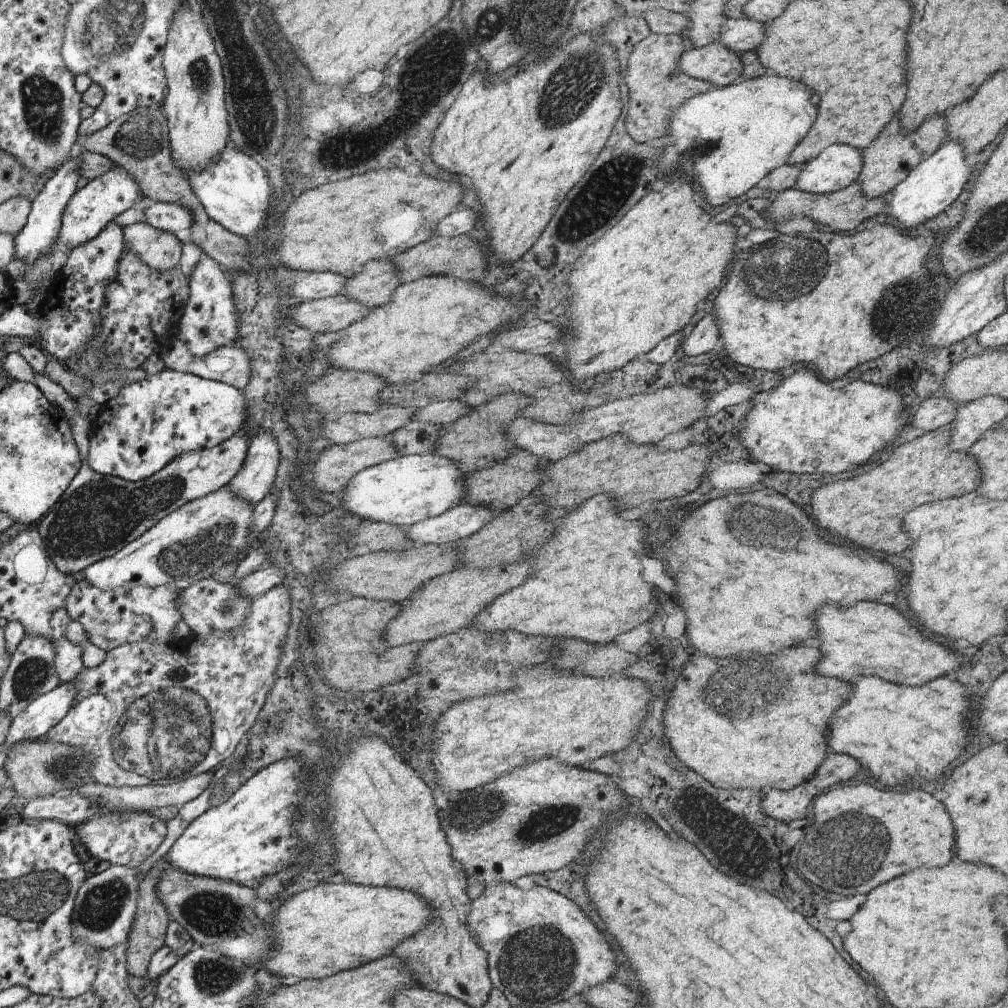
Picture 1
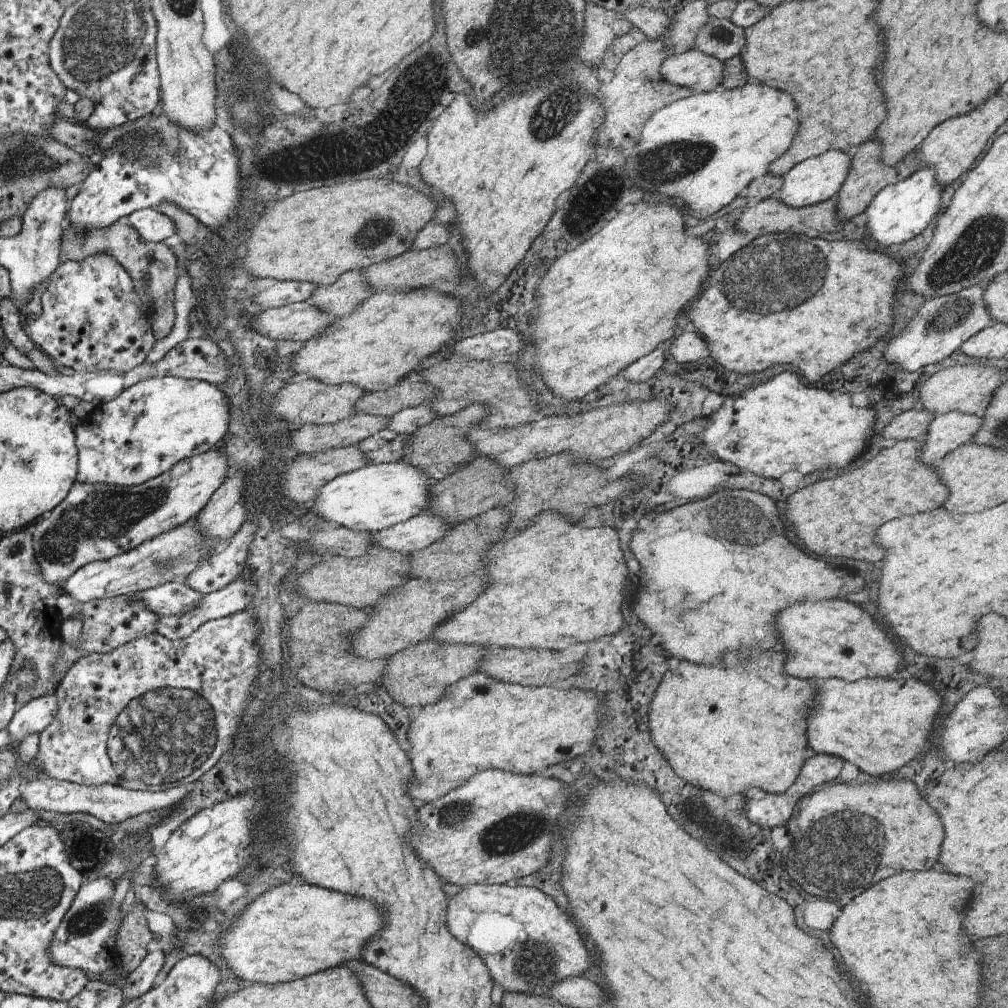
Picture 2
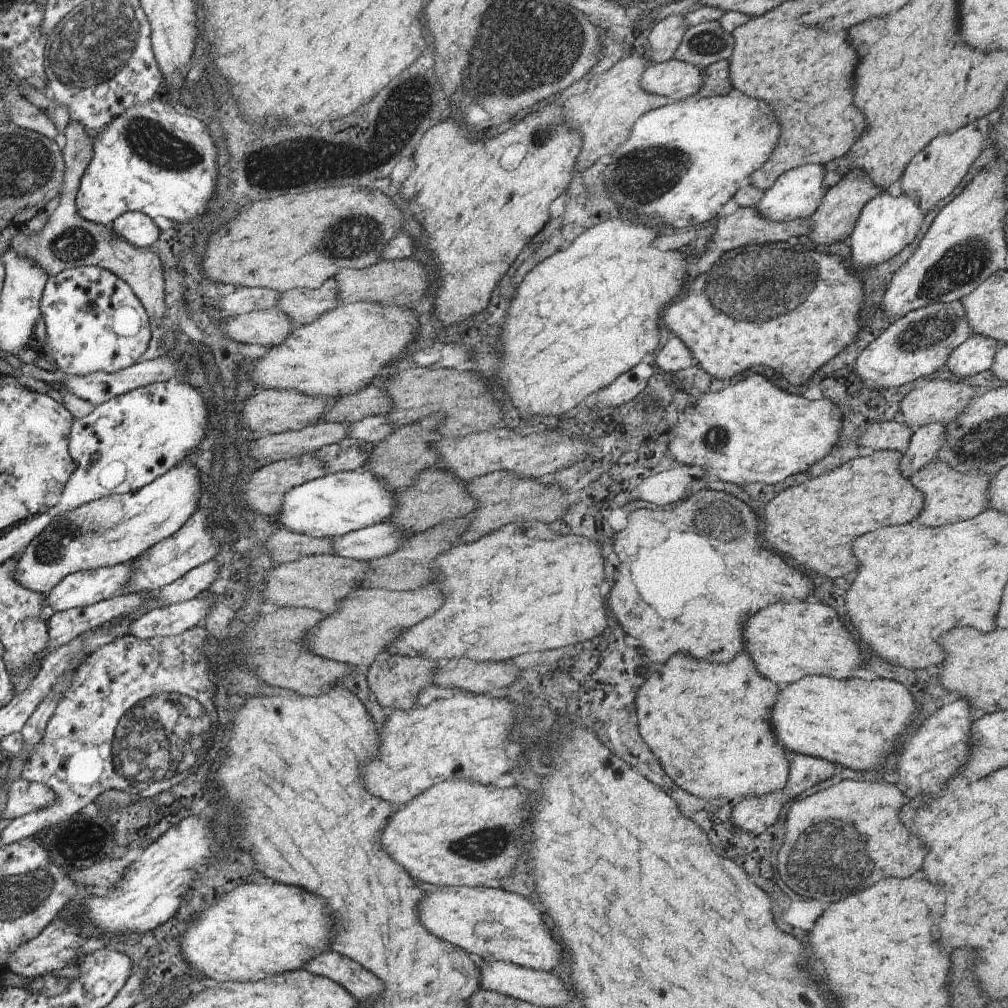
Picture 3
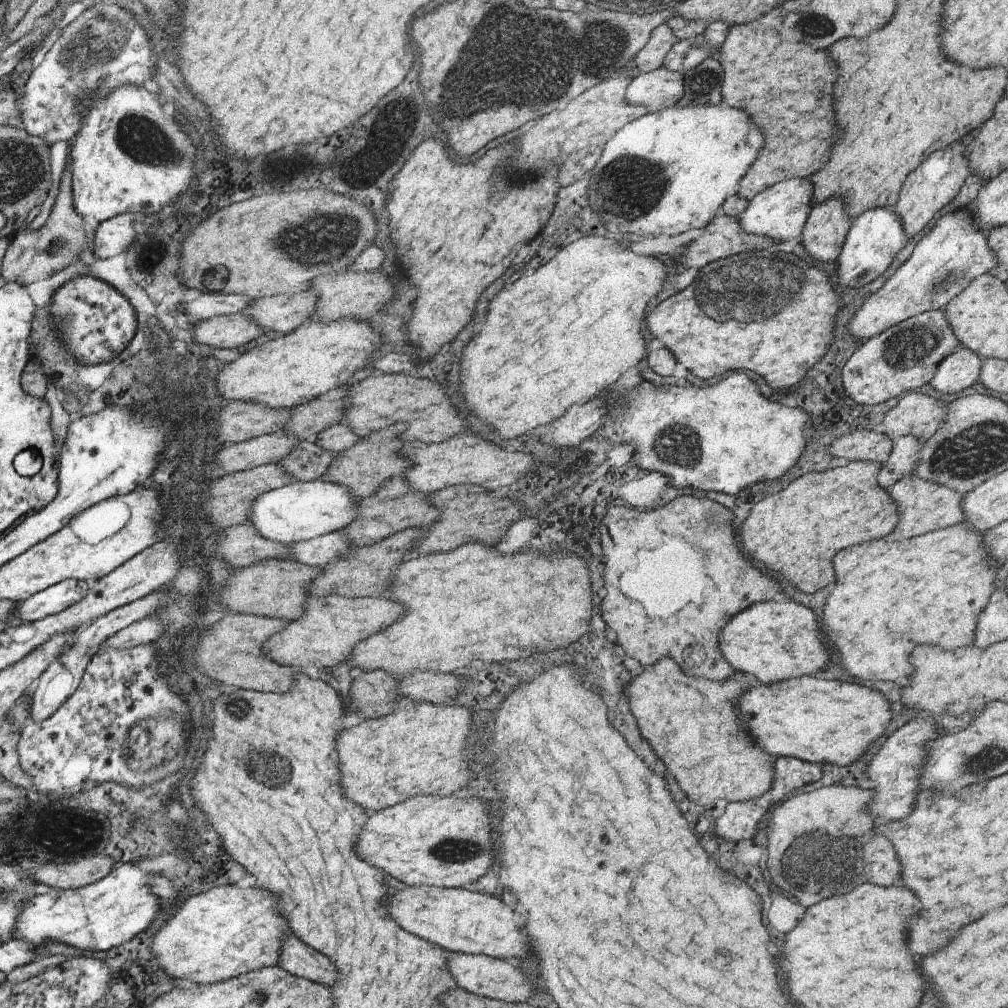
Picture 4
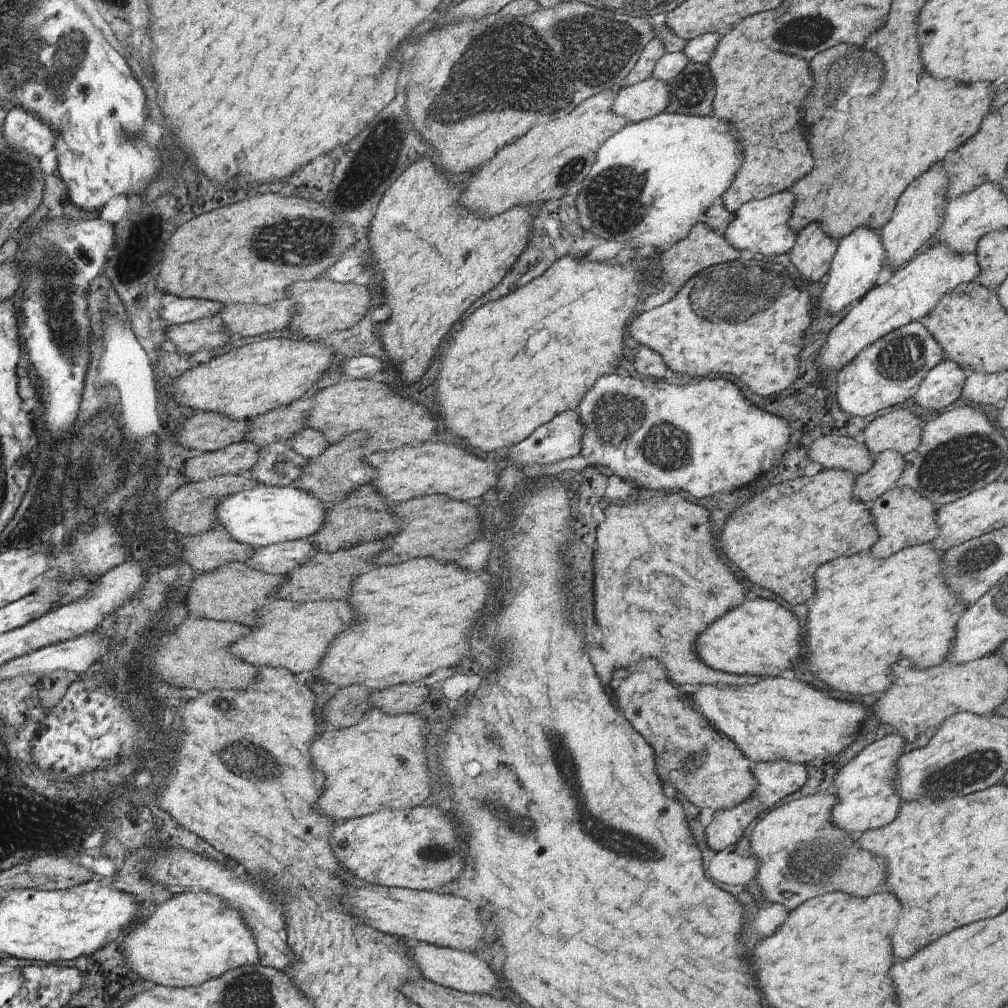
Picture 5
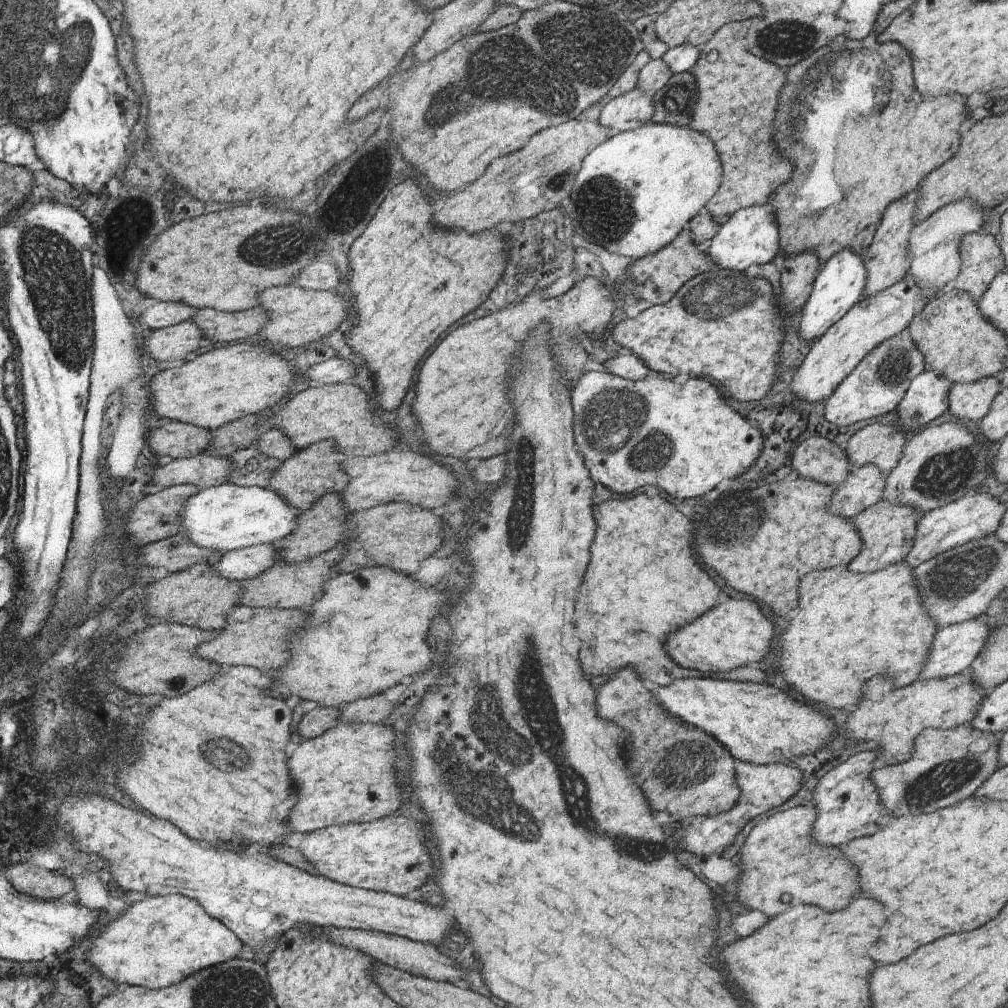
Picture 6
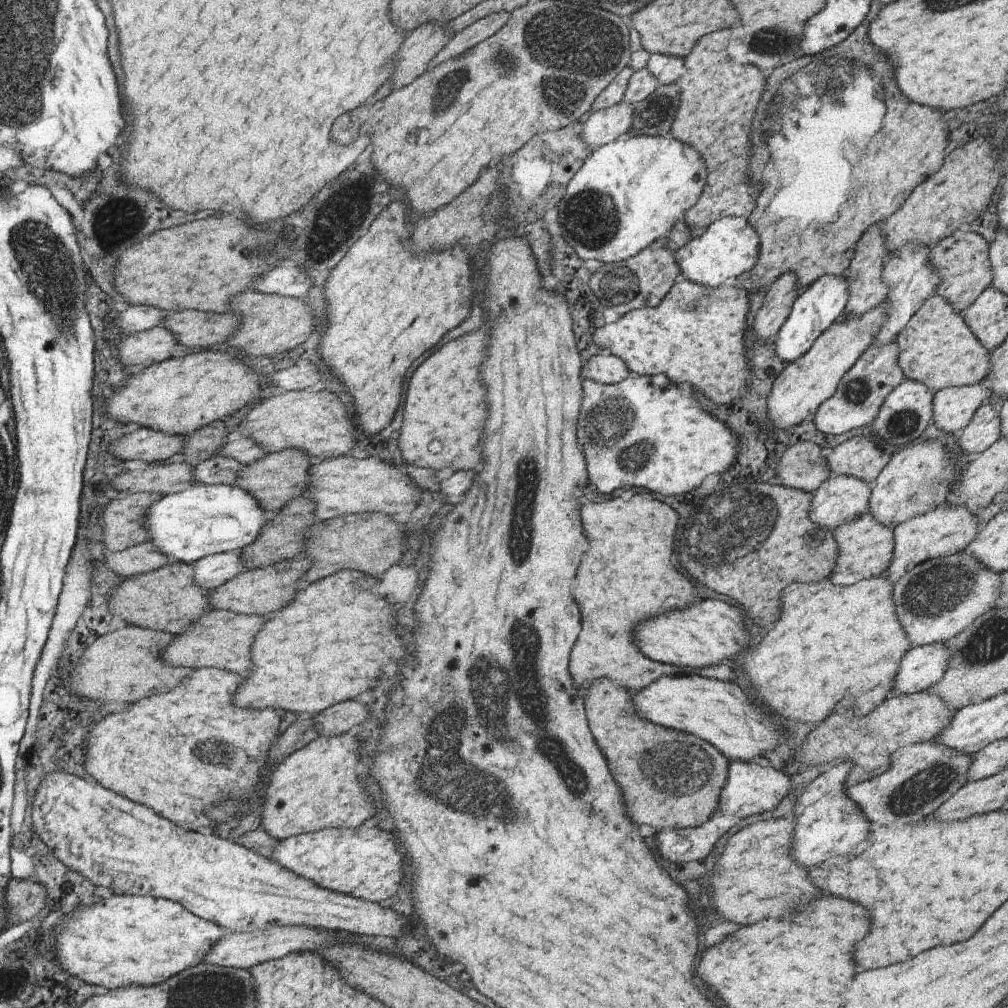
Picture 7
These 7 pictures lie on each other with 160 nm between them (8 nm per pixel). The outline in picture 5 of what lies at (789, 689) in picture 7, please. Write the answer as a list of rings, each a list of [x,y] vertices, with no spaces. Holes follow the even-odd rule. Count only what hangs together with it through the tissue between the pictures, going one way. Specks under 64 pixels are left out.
[[[925,542],[914,546],[907,546],[888,558],[876,558],[870,550],[850,555],[849,557],[836,558],[816,572],[816,598],[808,608],[808,624],[806,624],[807,635],[803,638],[803,658],[808,658],[808,664],[816,666],[816,674],[826,682],[830,688],[838,692],[850,692],[854,694],[876,694],[885,692],[897,679],[898,670],[904,669],[905,664],[914,665],[917,669],[930,668],[946,662],[949,652],[952,650],[957,633],[957,622],[964,614],[967,606],[959,599],[959,596],[949,587],[945,581],[943,556],[945,552],[937,551],[931,542]]]

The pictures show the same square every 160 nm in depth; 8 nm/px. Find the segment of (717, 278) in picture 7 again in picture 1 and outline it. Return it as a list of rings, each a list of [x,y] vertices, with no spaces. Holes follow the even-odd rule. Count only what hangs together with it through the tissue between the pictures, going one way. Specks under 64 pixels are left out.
[[[833,144],[803,165],[796,189],[816,194],[842,190],[858,180],[862,167],[861,149]]]

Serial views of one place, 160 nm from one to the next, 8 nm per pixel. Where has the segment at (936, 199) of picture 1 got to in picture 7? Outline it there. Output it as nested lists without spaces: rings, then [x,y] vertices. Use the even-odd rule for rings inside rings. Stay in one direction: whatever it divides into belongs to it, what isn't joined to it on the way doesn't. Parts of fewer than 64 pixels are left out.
[[[822,275],[809,287],[800,291],[792,305],[786,322],[777,332],[774,346],[769,350],[783,361],[794,362],[814,344],[814,341],[832,324],[840,320],[849,299],[849,282],[846,275]]]

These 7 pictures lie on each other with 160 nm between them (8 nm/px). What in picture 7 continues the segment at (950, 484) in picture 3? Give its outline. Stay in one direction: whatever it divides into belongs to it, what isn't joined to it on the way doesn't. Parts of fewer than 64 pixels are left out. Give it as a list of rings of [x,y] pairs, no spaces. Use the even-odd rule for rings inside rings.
[[[868,511],[853,521],[835,528],[833,533],[839,544],[839,557],[829,576],[834,584],[848,586],[877,577],[884,574],[890,566],[895,553],[894,527],[878,522]]]

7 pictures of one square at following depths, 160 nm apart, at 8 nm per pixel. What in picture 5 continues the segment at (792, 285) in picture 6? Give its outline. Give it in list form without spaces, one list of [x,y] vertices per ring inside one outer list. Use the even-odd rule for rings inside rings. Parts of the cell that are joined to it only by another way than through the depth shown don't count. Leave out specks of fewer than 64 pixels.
[[[818,221],[802,227],[790,250],[791,262],[804,279],[820,281],[831,267],[839,242],[825,233]]]

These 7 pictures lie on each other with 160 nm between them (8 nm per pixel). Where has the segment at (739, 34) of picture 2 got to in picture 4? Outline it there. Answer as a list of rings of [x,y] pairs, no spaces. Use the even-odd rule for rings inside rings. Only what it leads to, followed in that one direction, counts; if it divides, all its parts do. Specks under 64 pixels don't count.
[[[702,33],[674,43],[670,52],[664,57],[663,66],[668,70],[683,73],[698,66],[707,58],[718,57],[719,52],[720,48],[712,46]]]

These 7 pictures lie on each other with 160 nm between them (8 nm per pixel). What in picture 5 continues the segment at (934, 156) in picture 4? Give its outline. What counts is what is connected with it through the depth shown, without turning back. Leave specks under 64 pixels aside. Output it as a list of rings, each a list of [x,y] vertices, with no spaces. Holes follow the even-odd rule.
[[[938,162],[919,174],[902,191],[896,200],[891,219],[880,228],[881,241],[887,254],[885,267],[896,267],[904,262],[907,263],[914,258],[916,250],[922,248],[926,241],[939,230],[945,208],[949,203],[948,186],[949,174],[943,164]]]

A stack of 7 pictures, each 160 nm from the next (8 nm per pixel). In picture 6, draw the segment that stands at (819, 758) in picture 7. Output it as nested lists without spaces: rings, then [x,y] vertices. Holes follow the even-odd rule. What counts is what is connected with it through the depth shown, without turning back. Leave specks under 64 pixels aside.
[[[970,668],[961,673],[950,675],[939,679],[918,679],[902,688],[892,688],[892,690],[884,690],[884,694],[880,696],[880,700],[866,700],[861,705],[852,710],[852,714],[847,719],[843,728],[839,730],[846,738],[860,739],[863,741],[872,740],[878,742],[879,767],[893,765],[899,761],[908,759],[915,750],[915,740],[917,736],[926,729],[947,729],[960,726],[972,722],[977,715],[981,702],[986,698],[987,691],[984,687],[977,685],[971,679]]]

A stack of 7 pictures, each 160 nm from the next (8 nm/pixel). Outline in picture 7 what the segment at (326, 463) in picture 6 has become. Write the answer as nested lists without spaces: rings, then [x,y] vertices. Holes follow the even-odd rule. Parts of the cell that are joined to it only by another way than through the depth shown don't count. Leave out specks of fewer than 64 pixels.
[[[284,449],[277,453],[270,453],[263,459],[246,465],[239,473],[239,478],[235,483],[244,490],[250,491],[263,506],[263,509],[274,515],[280,512],[296,497],[304,496],[304,492],[309,488],[311,478],[311,467],[316,460],[310,458],[308,453],[298,449]]]

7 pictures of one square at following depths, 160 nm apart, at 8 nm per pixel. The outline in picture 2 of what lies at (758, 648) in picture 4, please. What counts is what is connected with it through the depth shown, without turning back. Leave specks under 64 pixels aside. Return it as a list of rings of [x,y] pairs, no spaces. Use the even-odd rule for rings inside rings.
[[[845,599],[805,601],[786,608],[782,614],[778,614],[778,638],[784,654],[788,654],[784,672],[800,680],[820,682],[828,678],[838,678],[846,682],[855,682],[870,677],[890,678],[904,666],[903,653],[897,648],[890,630],[882,628],[869,612]]]

